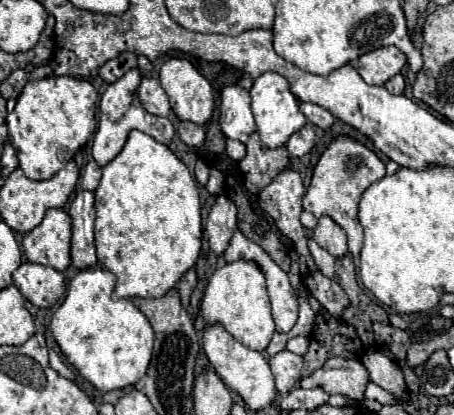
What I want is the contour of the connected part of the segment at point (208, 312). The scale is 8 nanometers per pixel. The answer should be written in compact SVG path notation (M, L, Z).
M236 260L218 268L208 280L202 298L202 314L206 324L220 322L238 342L242 342L250 350L262 352L274 336L274 320L262 268L254 260Z

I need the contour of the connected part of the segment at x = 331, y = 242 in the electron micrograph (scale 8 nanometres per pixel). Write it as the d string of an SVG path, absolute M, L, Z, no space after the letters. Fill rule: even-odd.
M322 216L318 220L318 226L314 228L314 236L312 236L324 250L328 250L332 256L340 258L344 254L348 254L348 246L346 246L346 232L330 218L330 216Z

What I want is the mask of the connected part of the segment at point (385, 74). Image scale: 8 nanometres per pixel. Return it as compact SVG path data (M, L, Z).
M384 46L360 56L358 74L366 84L386 84L404 66L406 56L394 46Z

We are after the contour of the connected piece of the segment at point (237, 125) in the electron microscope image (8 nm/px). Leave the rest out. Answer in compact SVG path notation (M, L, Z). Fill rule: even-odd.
M226 86L220 104L220 128L226 138L246 142L256 130L250 110L250 94L242 86Z

